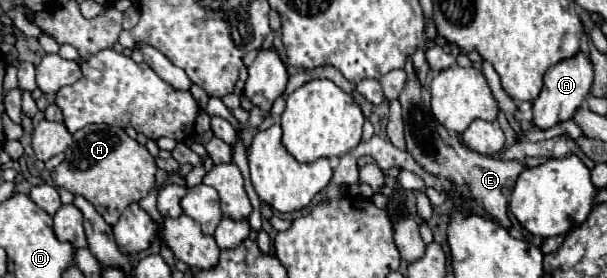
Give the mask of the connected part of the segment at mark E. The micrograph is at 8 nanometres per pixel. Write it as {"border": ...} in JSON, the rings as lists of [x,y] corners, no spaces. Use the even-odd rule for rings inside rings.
{"border":[[[417,73],[409,75],[403,93],[399,95],[399,103],[403,107],[407,151],[413,155],[413,159],[431,175],[441,175],[457,187],[467,185],[473,197],[483,203],[487,213],[499,219],[499,223],[505,229],[511,229],[511,221],[507,217],[507,201],[515,187],[517,175],[525,169],[525,165],[519,161],[501,161],[489,155],[473,153],[471,149],[463,147],[463,143],[457,137],[451,137],[449,131],[435,121],[429,105],[429,91],[425,91],[425,87],[419,83]]]}

